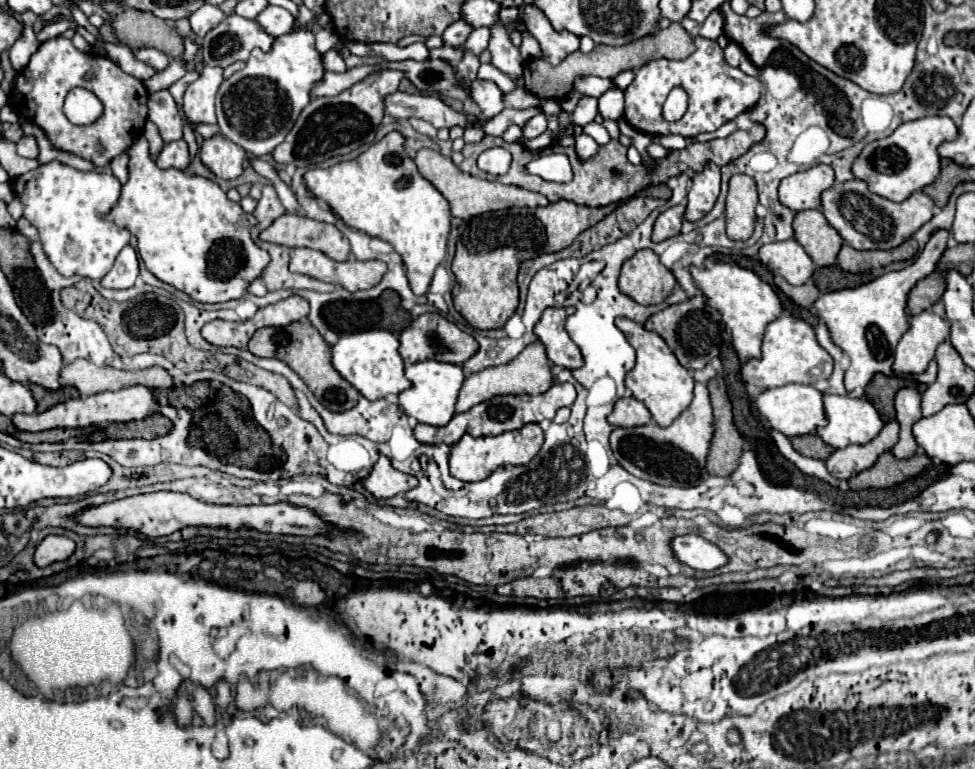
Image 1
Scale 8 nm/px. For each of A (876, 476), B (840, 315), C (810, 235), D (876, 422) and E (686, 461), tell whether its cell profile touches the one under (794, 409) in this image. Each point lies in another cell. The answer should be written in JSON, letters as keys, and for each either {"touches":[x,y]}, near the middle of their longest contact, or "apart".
{"A":"apart","B":"apart","C":"apart","D":{"touches":[825,415]},"E":"apart"}

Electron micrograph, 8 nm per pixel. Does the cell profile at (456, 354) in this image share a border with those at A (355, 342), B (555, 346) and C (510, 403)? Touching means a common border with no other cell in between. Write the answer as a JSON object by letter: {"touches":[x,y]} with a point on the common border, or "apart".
{"A":{"touches":[399,351]},"B":"apart","C":"apart"}

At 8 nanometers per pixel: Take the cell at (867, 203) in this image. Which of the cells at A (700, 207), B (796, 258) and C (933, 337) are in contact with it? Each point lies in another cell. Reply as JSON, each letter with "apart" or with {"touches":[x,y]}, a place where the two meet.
{"A":"apart","B":"apart","C":"apart"}

